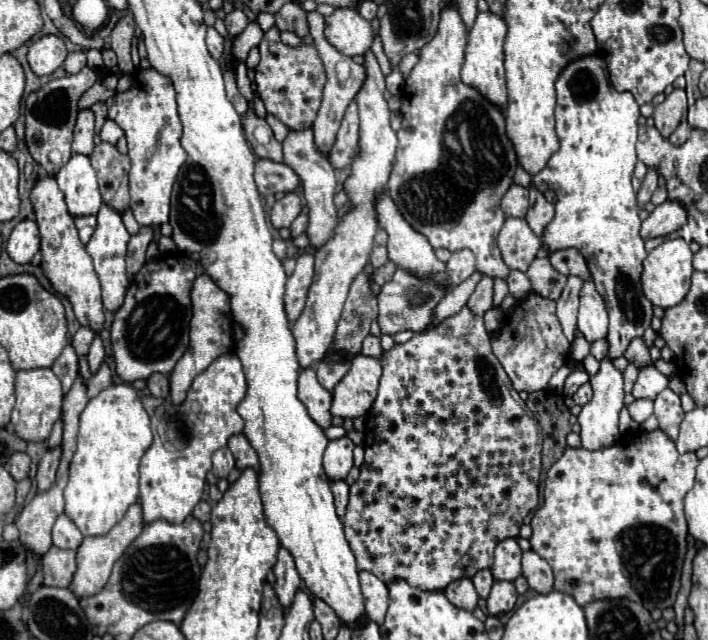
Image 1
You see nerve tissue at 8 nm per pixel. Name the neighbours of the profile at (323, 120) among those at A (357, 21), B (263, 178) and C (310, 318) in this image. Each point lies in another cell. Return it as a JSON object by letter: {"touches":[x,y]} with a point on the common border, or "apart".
{"A":{"touches":[331,44]},"B":"apart","C":{"touches":[363,81]}}

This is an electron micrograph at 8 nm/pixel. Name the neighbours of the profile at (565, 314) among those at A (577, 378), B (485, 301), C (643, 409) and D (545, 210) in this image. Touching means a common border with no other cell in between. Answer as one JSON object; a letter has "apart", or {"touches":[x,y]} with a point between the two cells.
{"A":"apart","B":"apart","C":"apart","D":"apart"}

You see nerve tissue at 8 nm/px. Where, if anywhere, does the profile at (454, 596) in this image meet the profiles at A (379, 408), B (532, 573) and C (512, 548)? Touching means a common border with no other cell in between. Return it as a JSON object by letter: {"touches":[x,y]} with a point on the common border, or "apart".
{"A":{"touches":[455,580]},"B":"apart","C":"apart"}

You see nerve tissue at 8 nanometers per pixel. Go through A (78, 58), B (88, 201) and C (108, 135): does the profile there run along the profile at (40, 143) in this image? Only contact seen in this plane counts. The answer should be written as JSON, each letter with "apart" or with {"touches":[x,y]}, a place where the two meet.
{"A":{"touches":[77,72]},"B":{"touches":[63,164]},"C":"apart"}

